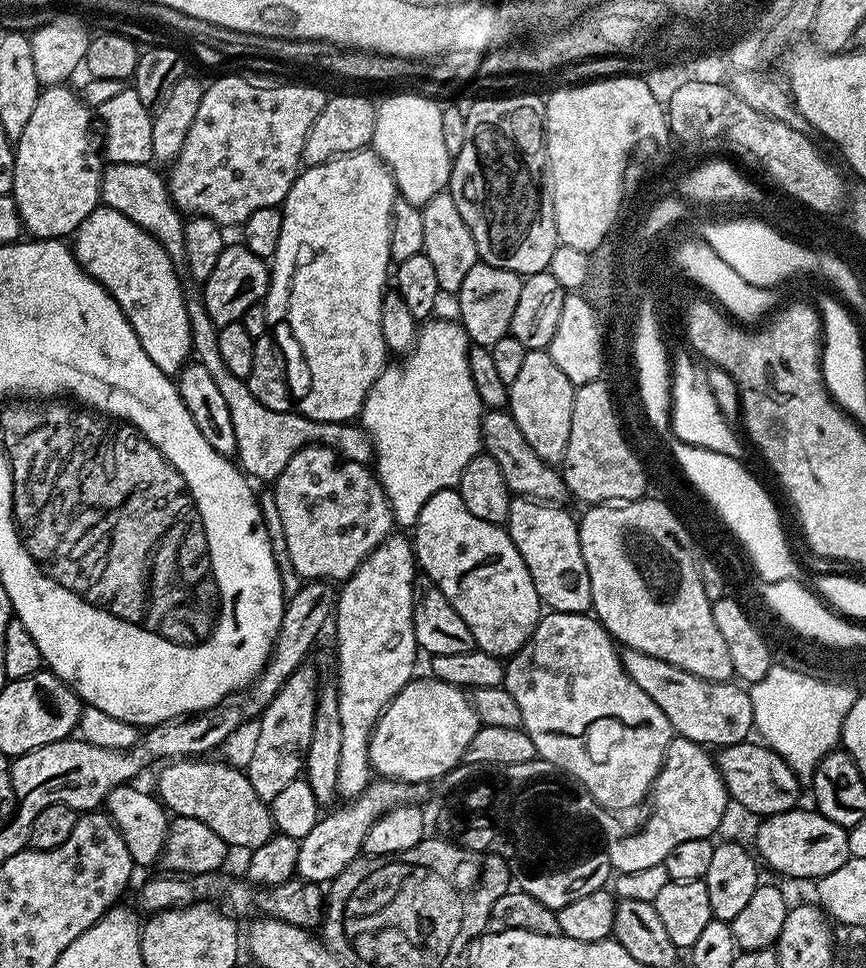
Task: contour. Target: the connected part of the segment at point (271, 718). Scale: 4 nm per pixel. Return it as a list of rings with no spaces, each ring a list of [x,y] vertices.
[[[311,663],[301,664],[285,684],[278,690],[276,697],[266,706],[258,717],[260,729],[256,732],[256,741],[252,744],[252,753],[248,756],[246,771],[254,794],[265,802],[278,798],[278,794],[290,782],[301,779],[304,771],[304,759],[310,746],[310,734],[314,734],[314,710],[316,709],[316,672]]]

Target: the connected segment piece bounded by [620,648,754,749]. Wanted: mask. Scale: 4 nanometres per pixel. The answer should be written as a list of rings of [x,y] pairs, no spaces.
[[[624,648],[620,652],[620,661],[624,663],[626,674],[630,674],[630,678],[634,678],[634,682],[638,682],[638,686],[642,686],[650,698],[654,698],[658,710],[666,714],[676,736],[684,736],[703,746],[716,744],[717,749],[722,749],[731,744],[745,743],[751,737],[748,735],[753,735],[754,706],[747,687],[727,680],[703,680],[633,648]]]

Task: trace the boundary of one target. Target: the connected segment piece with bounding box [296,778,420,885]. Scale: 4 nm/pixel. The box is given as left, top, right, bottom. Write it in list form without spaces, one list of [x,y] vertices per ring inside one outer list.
[[[380,778],[369,784],[356,799],[343,805],[344,808],[334,814],[323,815],[314,829],[300,841],[296,862],[297,877],[319,885],[331,883],[350,862],[361,855],[369,826],[396,805],[417,801],[418,792],[420,790],[417,785]]]

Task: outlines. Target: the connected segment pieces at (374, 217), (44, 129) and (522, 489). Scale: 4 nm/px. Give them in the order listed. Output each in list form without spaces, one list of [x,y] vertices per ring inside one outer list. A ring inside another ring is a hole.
[[[372,150],[351,152],[345,156],[336,156],[333,160],[327,160],[313,168],[305,167],[296,177],[294,186],[290,186],[290,194],[286,194],[282,205],[282,234],[278,238],[278,250],[274,250],[270,261],[268,294],[262,303],[269,325],[276,326],[276,324],[284,323],[292,331],[292,336],[296,339],[301,354],[304,355],[304,368],[308,371],[308,393],[301,400],[299,397],[298,410],[306,418],[339,424],[355,421],[366,402],[366,394],[370,394],[370,386],[374,386],[376,379],[385,370],[390,353],[382,338],[382,298],[390,284],[390,265],[393,263],[390,254],[390,230],[392,229],[392,207],[397,198],[398,193],[396,184],[392,180],[392,171]]]
[[[48,86],[41,91],[26,130],[14,144],[14,186],[10,194],[16,199],[20,223],[29,237],[71,237],[88,215],[101,207],[100,183],[104,173],[101,153],[97,145],[92,145],[92,120],[94,124],[88,105],[68,86]]]
[[[485,411],[480,420],[480,442],[486,455],[498,462],[498,470],[502,470],[502,478],[506,478],[509,492],[554,505],[569,499],[570,493],[563,475],[553,465],[538,458],[538,454],[534,454],[522,430],[518,430],[518,422],[514,422],[511,411]]]

